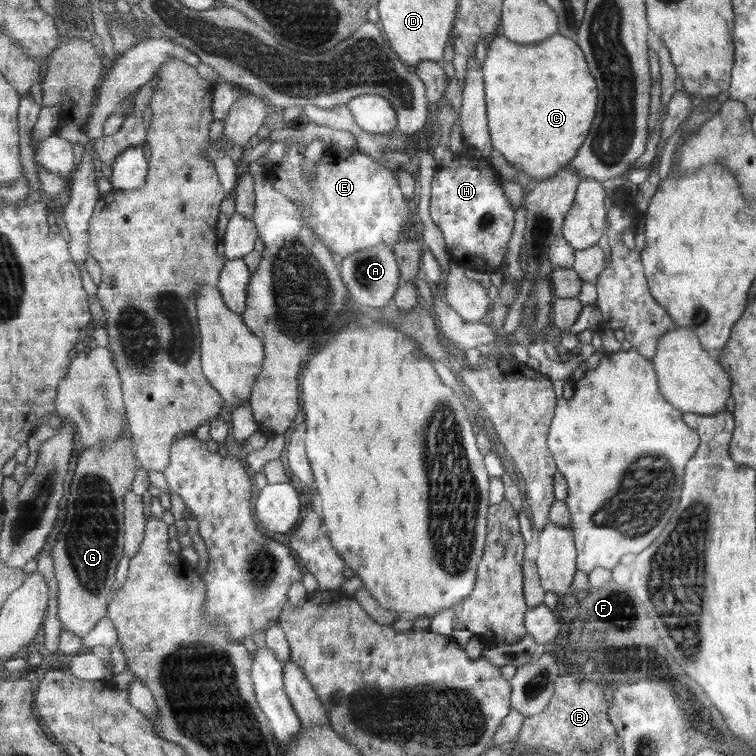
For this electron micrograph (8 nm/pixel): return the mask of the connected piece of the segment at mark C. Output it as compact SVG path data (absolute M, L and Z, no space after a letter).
M559 33L549 37L547 40L543 40L536 44L519 44L513 42L505 35L494 36L490 38L487 43L487 52L484 63L482 65L482 71L485 72L485 86L486 86L486 103L488 106L488 125L490 128L490 135L492 136L492 143L494 148L501 153L504 158L515 168L515 170L524 171L530 177L534 177L537 181L546 180L550 177L554 177L559 169L563 169L574 158L575 153L582 146L582 142L590 132L589 126L592 125L593 112L595 112L595 81L593 75L590 73L590 69L587 70L587 62L585 55L582 53L582 49L578 46L574 40L565 38Z

